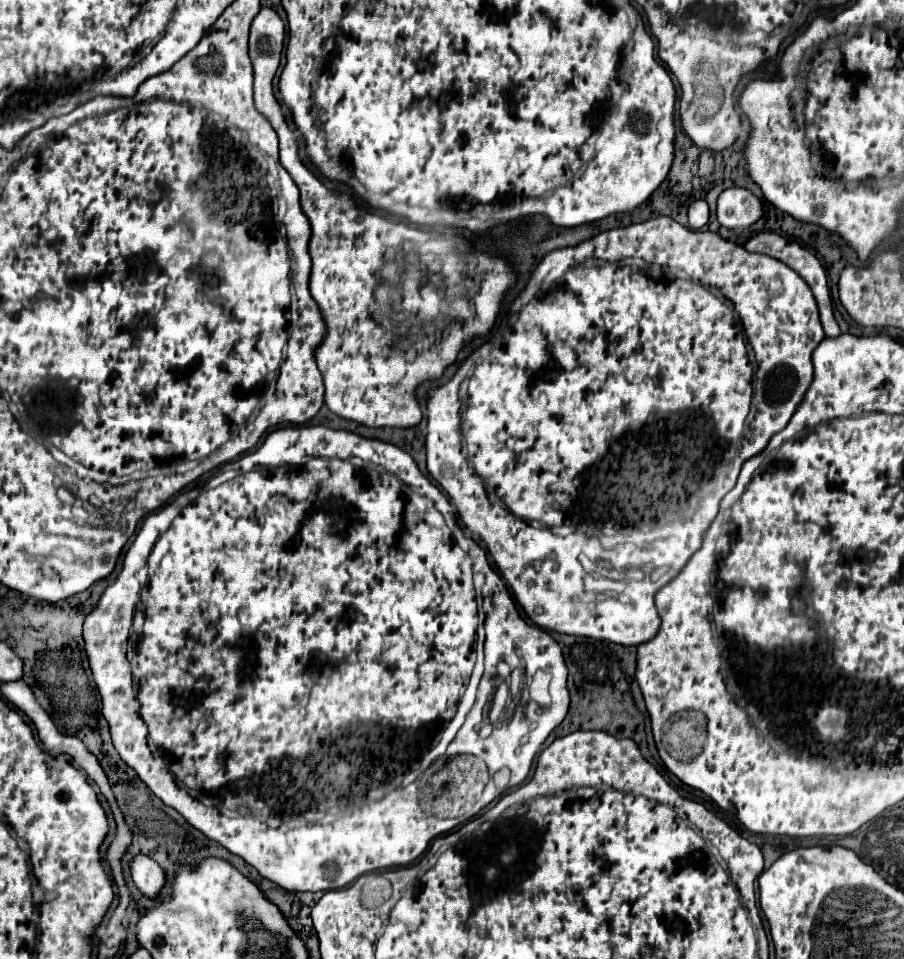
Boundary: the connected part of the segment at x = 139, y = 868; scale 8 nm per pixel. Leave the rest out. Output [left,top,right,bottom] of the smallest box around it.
[130,854,164,898]

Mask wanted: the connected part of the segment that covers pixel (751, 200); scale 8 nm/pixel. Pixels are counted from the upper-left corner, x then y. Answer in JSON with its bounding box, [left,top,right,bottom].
[718,188,762,230]

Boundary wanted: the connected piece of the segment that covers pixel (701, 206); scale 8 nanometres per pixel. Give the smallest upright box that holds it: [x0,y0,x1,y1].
[688,200,708,230]

